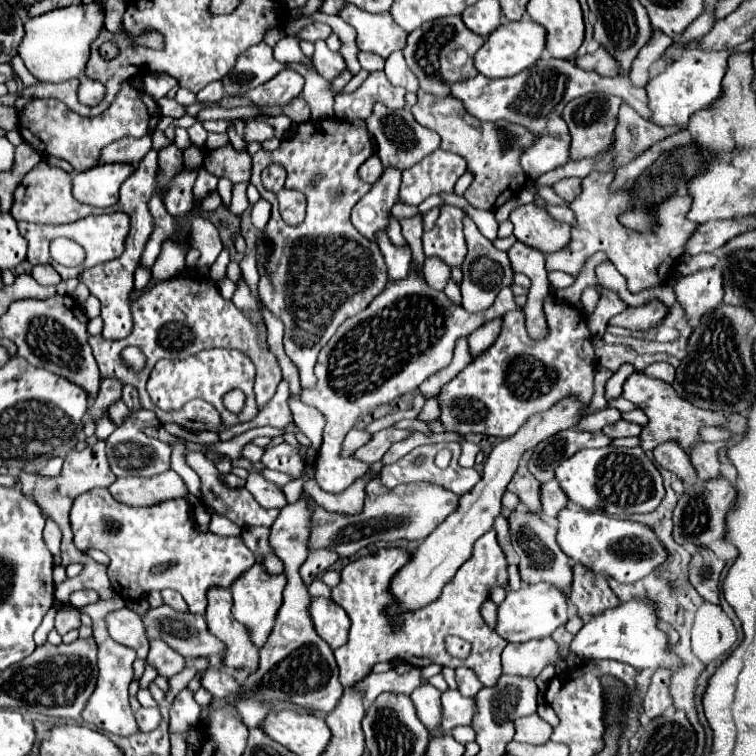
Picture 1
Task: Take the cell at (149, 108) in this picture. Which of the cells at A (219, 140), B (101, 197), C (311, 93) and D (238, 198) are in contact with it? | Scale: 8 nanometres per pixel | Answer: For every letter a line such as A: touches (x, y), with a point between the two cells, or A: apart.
A: apart
B: touches (86, 168)
C: apart
D: apart

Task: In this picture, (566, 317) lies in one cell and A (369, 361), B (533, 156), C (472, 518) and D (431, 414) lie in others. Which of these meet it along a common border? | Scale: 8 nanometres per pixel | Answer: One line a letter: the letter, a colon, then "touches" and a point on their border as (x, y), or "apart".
A: touches (509, 311)
B: apart
C: touches (546, 410)
D: touches (439, 407)

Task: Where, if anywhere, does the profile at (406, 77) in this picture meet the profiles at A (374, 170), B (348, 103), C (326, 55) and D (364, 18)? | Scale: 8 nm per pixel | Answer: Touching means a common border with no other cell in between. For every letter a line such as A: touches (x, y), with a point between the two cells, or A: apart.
A: apart
B: touches (391, 83)
C: apart
D: touches (393, 52)

